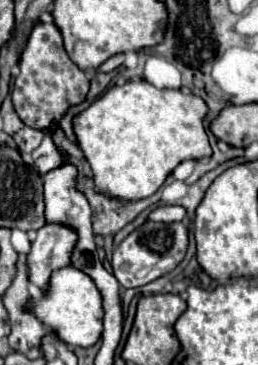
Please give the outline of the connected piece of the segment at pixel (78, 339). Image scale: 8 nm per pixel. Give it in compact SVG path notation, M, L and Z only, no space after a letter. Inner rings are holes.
M64 267L50 277L50 291L40 299L32 299L30 311L50 329L54 329L62 341L70 347L92 347L102 337L102 293L94 285L94 279L76 267Z

